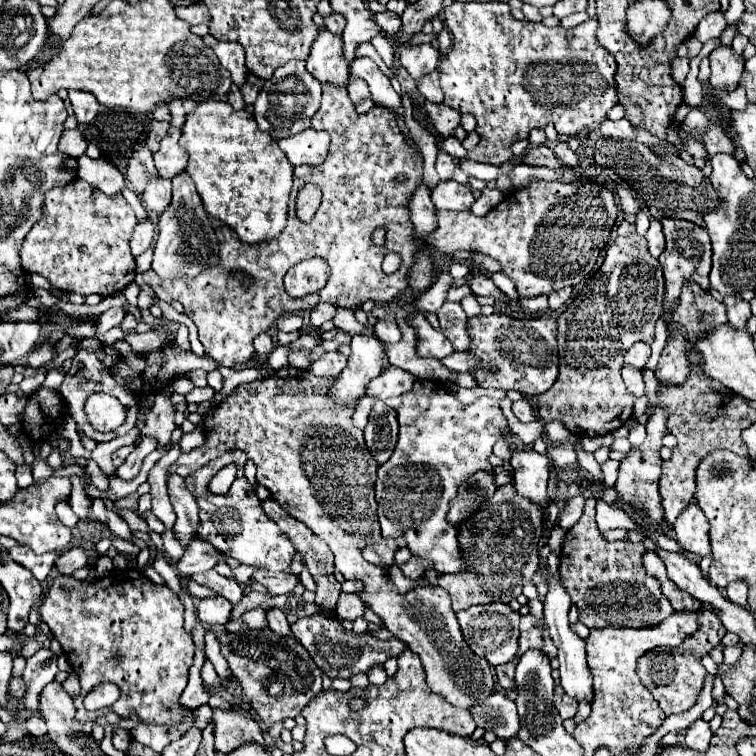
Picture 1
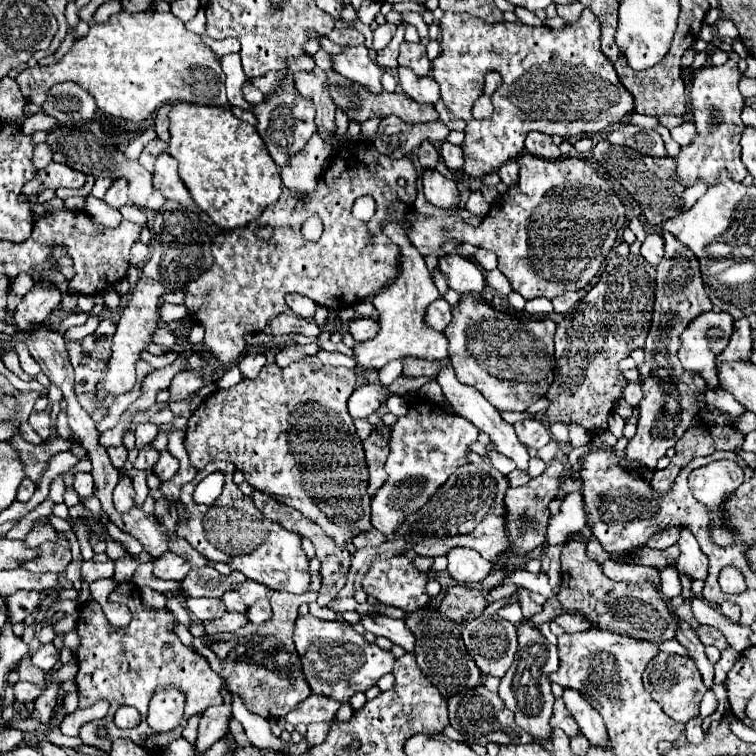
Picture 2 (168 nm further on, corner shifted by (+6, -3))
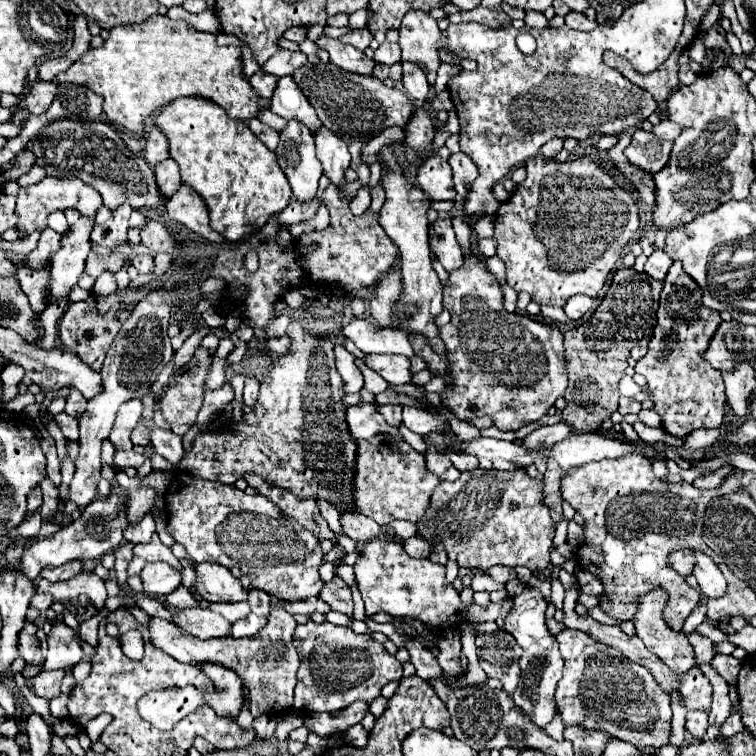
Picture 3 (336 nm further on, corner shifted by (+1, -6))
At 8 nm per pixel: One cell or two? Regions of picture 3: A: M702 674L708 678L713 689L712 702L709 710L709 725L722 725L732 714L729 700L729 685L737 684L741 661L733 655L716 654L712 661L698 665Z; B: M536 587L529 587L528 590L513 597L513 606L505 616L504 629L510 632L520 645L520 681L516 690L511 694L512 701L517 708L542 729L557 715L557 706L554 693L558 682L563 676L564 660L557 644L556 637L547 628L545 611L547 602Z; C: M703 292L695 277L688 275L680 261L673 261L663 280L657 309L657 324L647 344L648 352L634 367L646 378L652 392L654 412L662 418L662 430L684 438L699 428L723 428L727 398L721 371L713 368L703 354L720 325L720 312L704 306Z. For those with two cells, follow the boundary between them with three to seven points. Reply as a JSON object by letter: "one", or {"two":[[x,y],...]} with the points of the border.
{"A":{"two":[[710,663],[718,674],[728,685]]},"B":"one","C":"one"}

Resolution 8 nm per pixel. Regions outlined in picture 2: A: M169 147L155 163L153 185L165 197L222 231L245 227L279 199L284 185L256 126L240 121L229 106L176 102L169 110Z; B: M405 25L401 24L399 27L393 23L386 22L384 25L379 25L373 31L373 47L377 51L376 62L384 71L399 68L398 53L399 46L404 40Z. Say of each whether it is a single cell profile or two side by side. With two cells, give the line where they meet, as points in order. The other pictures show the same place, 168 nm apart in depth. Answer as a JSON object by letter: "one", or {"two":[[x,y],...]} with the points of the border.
{"A":{"two":[[168,151],[177,162],[177,172],[191,199],[212,223]]},"B":{"two":[[398,27],[389,43],[377,52]]}}

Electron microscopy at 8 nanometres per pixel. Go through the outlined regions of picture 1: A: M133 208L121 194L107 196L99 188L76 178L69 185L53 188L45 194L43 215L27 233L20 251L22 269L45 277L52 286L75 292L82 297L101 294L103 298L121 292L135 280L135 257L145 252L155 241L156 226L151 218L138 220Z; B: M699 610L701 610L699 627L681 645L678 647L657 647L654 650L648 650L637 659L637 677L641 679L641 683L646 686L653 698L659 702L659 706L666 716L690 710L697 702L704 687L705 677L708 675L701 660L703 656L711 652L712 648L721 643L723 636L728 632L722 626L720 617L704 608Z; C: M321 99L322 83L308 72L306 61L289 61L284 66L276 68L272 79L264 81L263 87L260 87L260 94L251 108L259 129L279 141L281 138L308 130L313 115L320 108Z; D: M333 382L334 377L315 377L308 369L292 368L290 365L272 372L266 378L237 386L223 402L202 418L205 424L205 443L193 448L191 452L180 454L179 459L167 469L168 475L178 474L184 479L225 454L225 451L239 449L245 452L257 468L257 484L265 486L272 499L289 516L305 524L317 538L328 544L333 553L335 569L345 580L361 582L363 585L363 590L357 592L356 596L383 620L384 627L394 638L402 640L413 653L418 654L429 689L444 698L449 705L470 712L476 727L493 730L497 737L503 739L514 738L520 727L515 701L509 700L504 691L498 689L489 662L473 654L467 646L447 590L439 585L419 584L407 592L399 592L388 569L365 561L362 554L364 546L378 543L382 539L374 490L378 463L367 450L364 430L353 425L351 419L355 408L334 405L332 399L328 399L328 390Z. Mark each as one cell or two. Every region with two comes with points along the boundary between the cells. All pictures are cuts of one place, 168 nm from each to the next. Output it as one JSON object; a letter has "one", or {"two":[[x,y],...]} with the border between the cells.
{"A":{"two":[[138,220],[134,225],[129,241],[130,253],[134,257]]},"B":"one","C":"one","D":{"two":[[497,688],[483,699],[468,711]]}}

